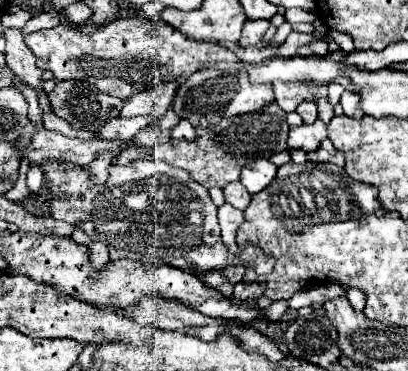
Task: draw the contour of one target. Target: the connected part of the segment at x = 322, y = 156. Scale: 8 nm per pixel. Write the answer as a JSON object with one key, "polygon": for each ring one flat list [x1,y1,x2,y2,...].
{"polygon":[[325,138,325,142,321,142,321,146,317,150,307,154,307,160,311,160,311,162,331,162,331,164,337,164,337,166,345,166,343,152,337,150,327,138]]}

